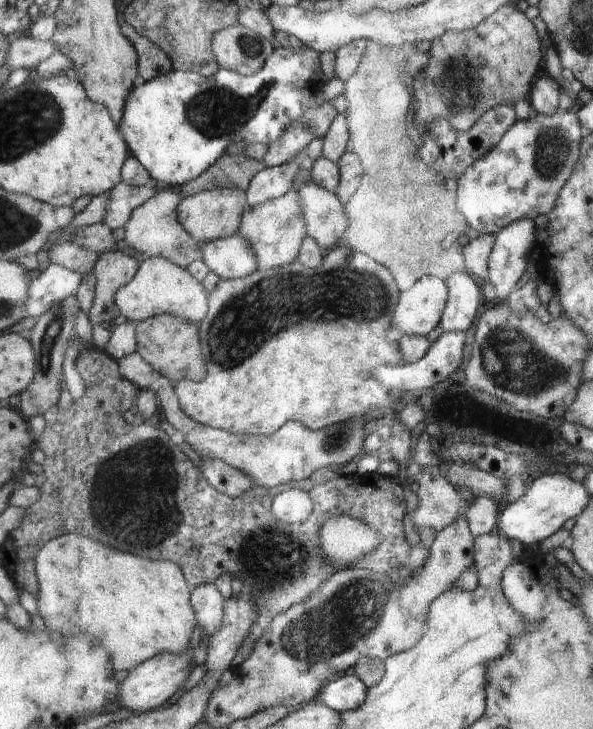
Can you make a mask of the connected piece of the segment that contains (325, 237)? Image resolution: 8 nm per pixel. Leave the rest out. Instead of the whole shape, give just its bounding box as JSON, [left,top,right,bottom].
[296,180,349,250]

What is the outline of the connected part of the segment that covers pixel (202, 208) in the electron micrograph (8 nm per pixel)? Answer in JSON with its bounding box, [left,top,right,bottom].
[177,187,246,242]

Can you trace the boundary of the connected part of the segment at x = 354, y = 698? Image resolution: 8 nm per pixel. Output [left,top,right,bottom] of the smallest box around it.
[319,671,367,712]

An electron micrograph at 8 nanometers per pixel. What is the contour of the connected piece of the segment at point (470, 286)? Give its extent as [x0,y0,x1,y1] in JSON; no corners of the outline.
[442,270,480,330]

